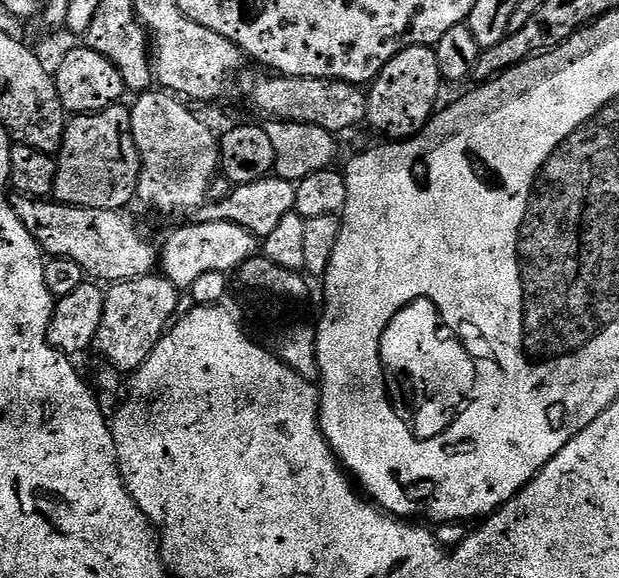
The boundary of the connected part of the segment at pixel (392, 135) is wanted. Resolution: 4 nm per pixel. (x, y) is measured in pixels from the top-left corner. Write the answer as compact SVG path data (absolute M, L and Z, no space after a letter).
M418 45L401 51L396 57L389 59L389 63L385 63L383 70L366 90L366 128L371 128L373 132L380 133L383 139L390 139L392 142L416 137L436 112L439 88L444 88L444 85L432 46Z

